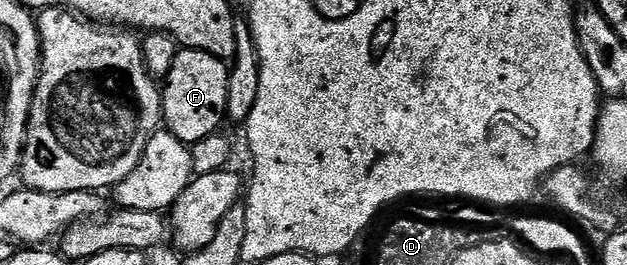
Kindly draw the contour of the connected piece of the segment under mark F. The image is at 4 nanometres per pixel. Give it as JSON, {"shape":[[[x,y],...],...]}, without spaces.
{"shape":[[[179,49],[172,68],[166,73],[162,86],[162,121],[165,129],[171,130],[180,141],[193,144],[204,140],[204,136],[219,133],[221,122],[226,118],[226,101],[230,72],[227,63],[221,58],[199,50]]]}

